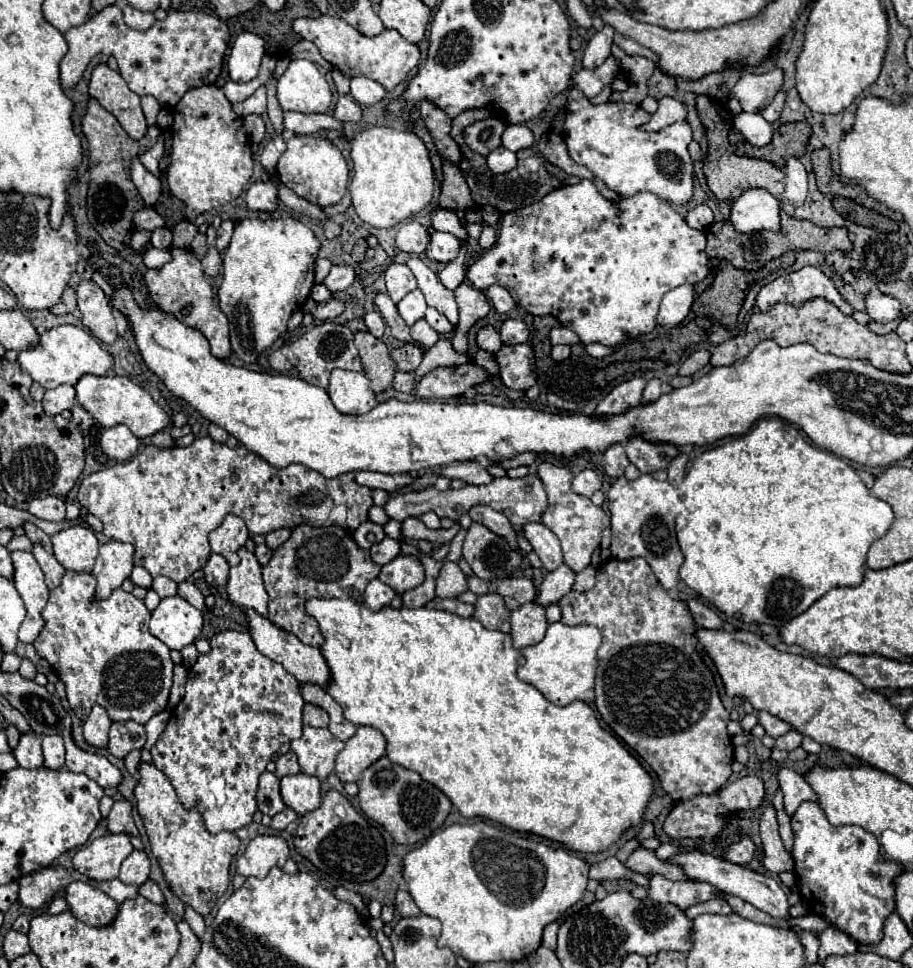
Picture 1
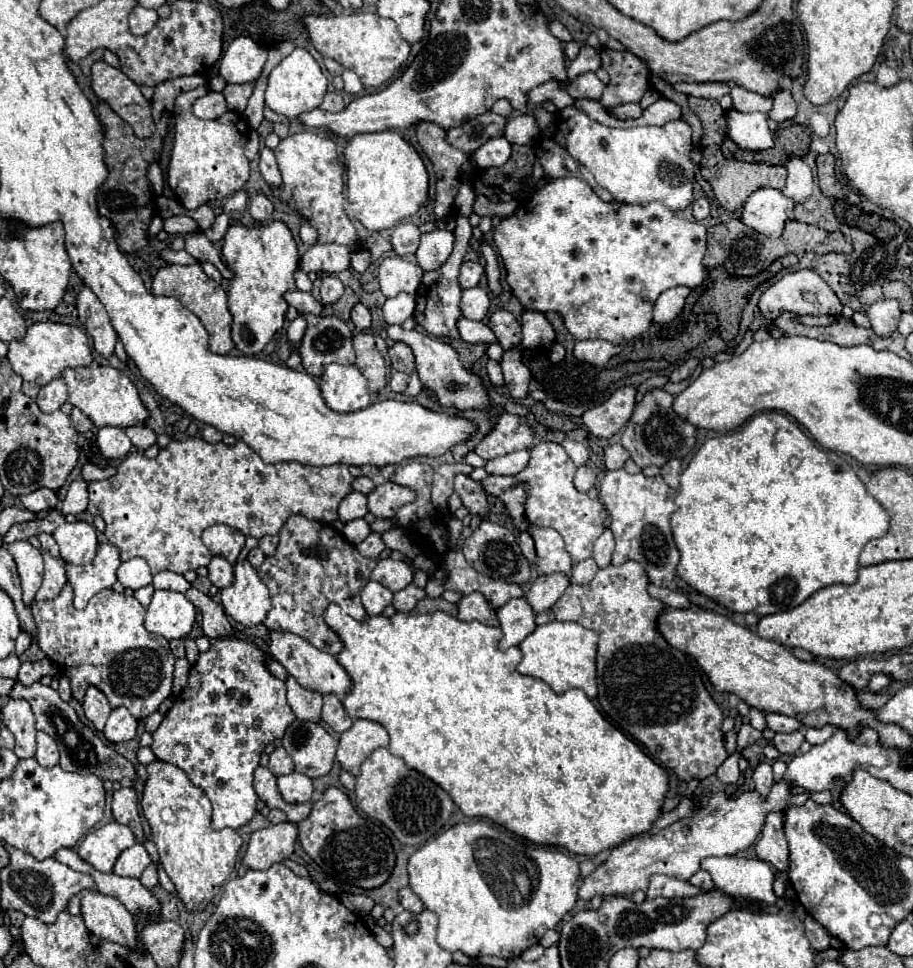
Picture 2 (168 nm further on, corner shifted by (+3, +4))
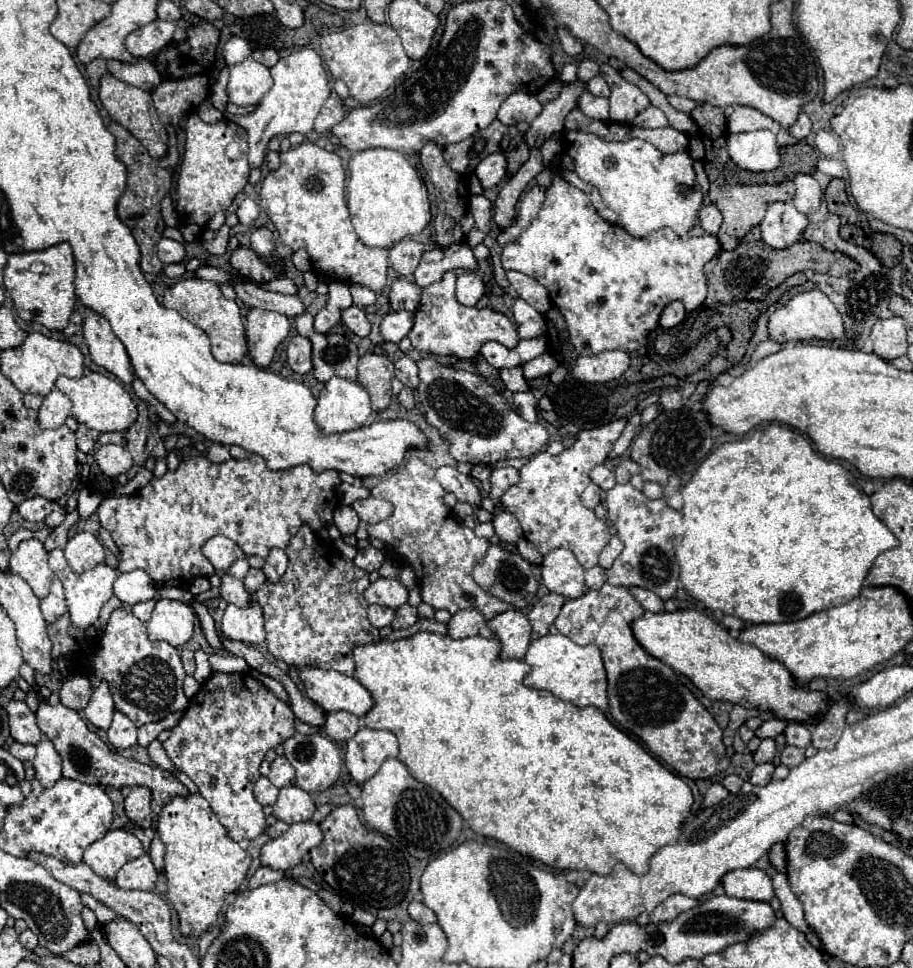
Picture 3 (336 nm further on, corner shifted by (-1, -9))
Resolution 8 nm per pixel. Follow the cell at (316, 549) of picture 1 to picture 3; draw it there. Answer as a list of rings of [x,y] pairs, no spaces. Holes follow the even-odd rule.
[[[303,524],[299,532],[291,538],[285,552],[289,556],[289,568],[283,574],[283,578],[277,584],[265,582],[255,592],[255,598],[263,610],[265,632],[267,632],[265,644],[269,654],[275,660],[285,662],[287,666],[295,666],[295,668],[313,666],[313,668],[337,670],[341,674],[353,676],[355,672],[353,648],[379,640],[379,630],[373,628],[367,620],[369,604],[363,598],[363,590],[369,586],[369,574],[363,572],[361,568],[355,568],[353,562],[343,560],[337,548],[333,546],[333,542],[321,542],[307,524]]]

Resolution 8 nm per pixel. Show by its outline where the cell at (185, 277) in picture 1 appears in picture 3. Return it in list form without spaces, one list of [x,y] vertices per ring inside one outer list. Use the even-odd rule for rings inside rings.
[[[187,278],[179,280],[175,286],[171,286],[163,296],[165,308],[175,308],[183,318],[193,322],[195,326],[203,328],[211,340],[211,352],[219,362],[241,362],[247,354],[247,338],[245,338],[245,326],[241,320],[241,310],[235,304],[235,300],[227,300],[221,294],[221,288],[217,282],[201,280],[201,278]]]

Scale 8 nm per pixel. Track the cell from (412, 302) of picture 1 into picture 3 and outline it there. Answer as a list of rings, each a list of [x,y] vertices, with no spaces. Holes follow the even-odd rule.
[[[407,310],[389,312],[379,326],[383,340],[399,344],[411,330],[411,320],[413,320],[413,312],[407,312]]]

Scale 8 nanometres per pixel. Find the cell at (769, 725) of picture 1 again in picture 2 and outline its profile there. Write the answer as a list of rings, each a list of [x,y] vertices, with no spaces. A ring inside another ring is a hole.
[[[767,713],[765,719],[767,719],[767,727],[775,733],[791,733],[801,727],[801,723],[795,717],[787,717],[779,713]]]

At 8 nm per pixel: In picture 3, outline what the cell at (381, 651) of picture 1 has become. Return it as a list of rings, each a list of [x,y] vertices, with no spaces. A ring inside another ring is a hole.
[[[417,632],[411,638],[397,640],[397,642],[379,642],[379,644],[367,644],[353,650],[355,652],[355,678],[373,694],[375,706],[365,714],[363,722],[367,728],[375,730],[391,730],[399,740],[399,760],[411,768],[411,774],[437,790],[471,826],[473,832],[499,840],[513,848],[515,852],[529,856],[533,860],[539,860],[551,868],[557,870],[587,870],[599,876],[611,874],[613,866],[617,862],[625,864],[635,874],[647,874],[649,860],[653,854],[667,846],[675,844],[681,826],[691,814],[693,806],[693,792],[685,784],[683,778],[675,776],[671,770],[667,770],[663,764],[659,764],[645,748],[639,746],[633,738],[629,738],[625,732],[621,732],[617,726],[613,726],[607,716],[593,708],[575,708],[571,702],[563,702],[551,692],[545,690],[531,690],[523,684],[523,678],[529,674],[531,668],[527,668],[527,662],[523,660],[501,660],[499,658],[499,640],[497,638],[463,638],[453,640],[451,636],[439,636],[433,632]]]

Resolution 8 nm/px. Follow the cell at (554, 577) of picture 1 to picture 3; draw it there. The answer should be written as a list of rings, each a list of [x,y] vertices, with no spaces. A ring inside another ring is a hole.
[[[553,592],[545,594],[539,602],[533,604],[533,608],[527,614],[527,618],[533,626],[533,638],[545,636],[549,632],[549,626],[555,622],[563,604],[565,604],[565,598],[559,594],[553,594]]]

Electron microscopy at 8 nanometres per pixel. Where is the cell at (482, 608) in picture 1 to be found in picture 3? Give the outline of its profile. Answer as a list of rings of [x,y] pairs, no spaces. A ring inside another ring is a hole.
[[[475,608],[459,610],[457,614],[453,614],[449,624],[447,624],[447,634],[455,640],[467,638],[467,636],[483,636],[483,638],[493,636],[493,632],[487,628],[487,622],[485,622],[483,614]]]

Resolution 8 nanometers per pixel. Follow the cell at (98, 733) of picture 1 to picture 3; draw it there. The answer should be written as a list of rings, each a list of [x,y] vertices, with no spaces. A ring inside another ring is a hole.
[[[103,680],[93,690],[93,696],[91,696],[89,704],[85,706],[85,716],[93,726],[107,730],[111,726],[113,712],[115,712],[115,704],[113,704],[113,698],[109,692],[109,684]]]

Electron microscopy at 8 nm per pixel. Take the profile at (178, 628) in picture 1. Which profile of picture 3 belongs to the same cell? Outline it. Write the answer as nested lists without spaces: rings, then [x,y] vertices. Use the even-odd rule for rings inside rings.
[[[159,598],[151,614],[151,620],[147,622],[149,640],[151,642],[165,640],[171,646],[179,648],[191,638],[193,624],[195,624],[195,612],[189,604]]]

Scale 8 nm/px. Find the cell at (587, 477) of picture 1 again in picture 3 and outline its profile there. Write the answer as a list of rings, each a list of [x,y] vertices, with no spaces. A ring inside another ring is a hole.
[[[591,482],[591,484],[587,486],[587,490],[583,492],[583,496],[581,496],[581,502],[583,502],[587,508],[593,510],[593,508],[601,502],[601,488]]]

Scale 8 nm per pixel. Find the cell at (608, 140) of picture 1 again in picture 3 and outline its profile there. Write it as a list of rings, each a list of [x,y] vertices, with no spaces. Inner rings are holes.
[[[565,132],[561,142],[567,144],[567,154],[573,158],[577,176],[599,190],[603,202],[619,216],[619,226],[631,236],[645,238],[659,228],[671,228],[677,236],[687,236],[687,232],[695,226],[697,212],[703,204],[703,192],[695,180],[693,160],[687,152],[663,154],[645,140],[635,138],[627,142],[607,142],[587,132]]]

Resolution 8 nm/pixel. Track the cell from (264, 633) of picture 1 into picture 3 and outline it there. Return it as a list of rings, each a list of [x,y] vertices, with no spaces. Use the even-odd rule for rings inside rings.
[[[303,668],[301,680],[305,684],[307,696],[325,712],[347,710],[363,718],[363,714],[367,714],[373,706],[371,692],[353,676],[345,676],[335,670]]]

